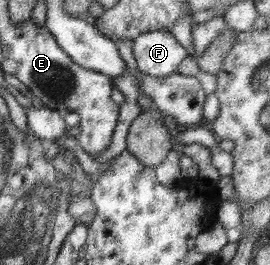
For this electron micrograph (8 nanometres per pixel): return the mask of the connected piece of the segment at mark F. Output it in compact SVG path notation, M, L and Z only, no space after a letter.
M168 30L150 31L133 40L133 55L138 71L156 78L168 77L187 58L182 47Z

